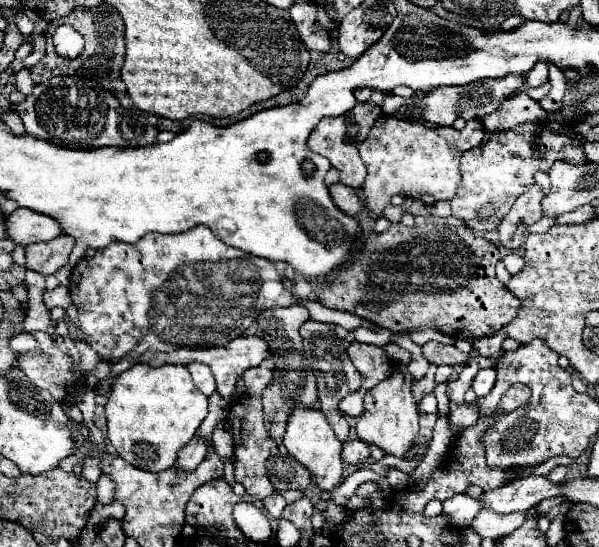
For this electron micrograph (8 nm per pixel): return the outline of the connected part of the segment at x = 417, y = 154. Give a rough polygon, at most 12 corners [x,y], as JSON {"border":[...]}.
{"border":[[380,116],[358,146],[368,216],[394,194],[450,200],[484,126]]}

